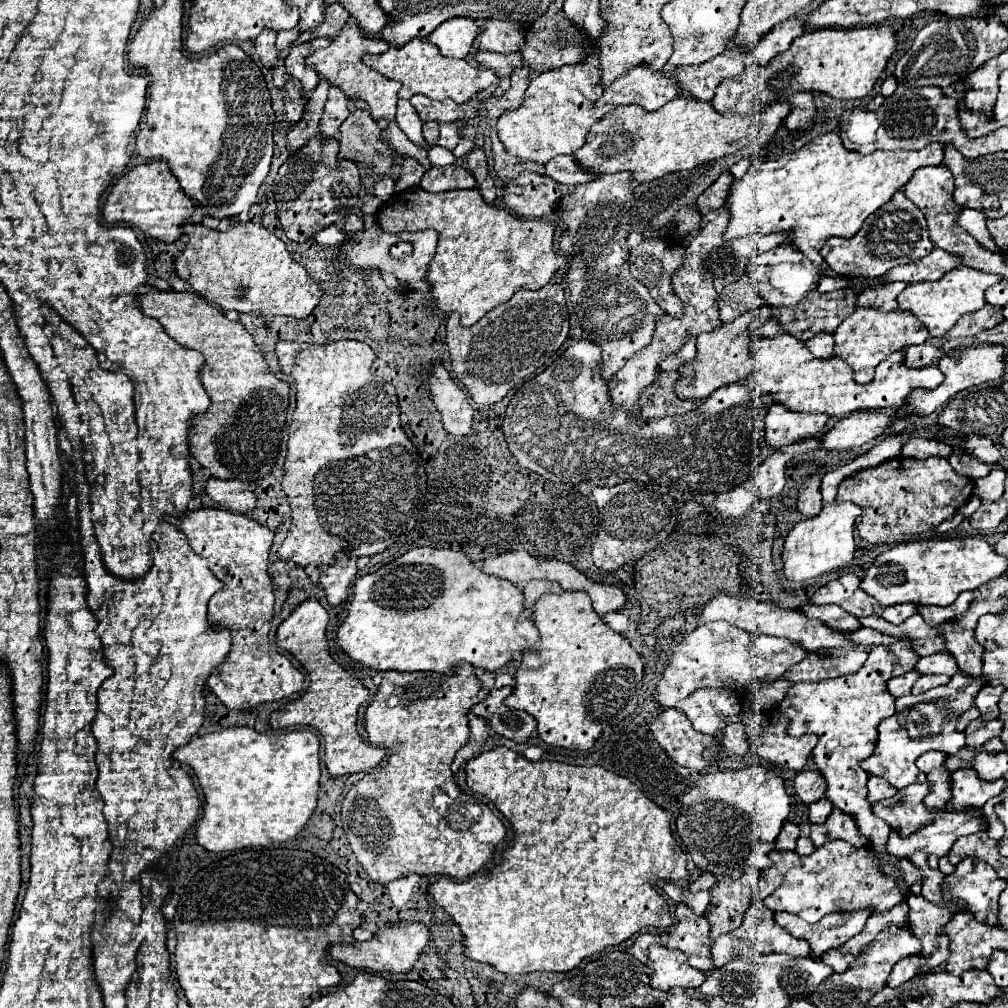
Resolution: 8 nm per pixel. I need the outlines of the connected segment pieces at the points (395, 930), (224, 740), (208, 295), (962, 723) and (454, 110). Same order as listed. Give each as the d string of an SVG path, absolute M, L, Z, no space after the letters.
M409 923L403 927L387 927L375 933L373 939L363 941L363 943L355 941L351 945L333 945L329 953L335 961L343 961L349 967L369 969L375 973L407 973L413 969L427 941L429 941L429 929L423 923Z
M229 727L229 729L221 729L221 731L215 731L215 733L207 733L203 737L191 739L187 745L175 749L173 759L183 763L183 765L189 765L193 769L193 773L199 781L199 787L203 791L205 803L203 803L203 815L201 815L201 819L197 821L197 827L195 827L195 839L207 851L233 851L233 849L249 849L249 847L267 847L269 843L283 843L287 839L293 839L305 827L311 813L315 811L321 769L319 769L319 739L311 731L291 731L291 733L285 733L285 735L269 737L269 735L257 733L251 727Z
M245 223L231 225L231 229L225 233L207 229L203 225L185 225L183 231L189 237L189 243L175 261L175 271L183 281L193 287L195 293L217 305L221 311L239 311L249 315L291 315L295 319L305 319L319 305L323 291L317 283L311 281L307 271L291 259L285 243L277 239L269 229Z
M971 707L971 709L967 709L961 717L959 717L959 723L957 723L957 731L965 731L967 729L967 725L971 723L971 721L975 721L975 719L979 719L981 716L978 709L975 707Z
M415 95L415 97L411 97L411 105L415 107L415 111L419 113L419 119L423 123L468 121L477 115L477 109L471 104L457 104L452 99L437 101L429 99L425 95Z

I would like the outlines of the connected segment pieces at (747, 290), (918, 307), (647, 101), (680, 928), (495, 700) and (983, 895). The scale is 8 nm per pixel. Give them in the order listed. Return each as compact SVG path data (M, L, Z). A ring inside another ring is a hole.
M743 275L739 281L723 287L719 295L719 319L721 323L735 321L747 311L757 311L761 307L761 297L757 295L751 279Z
M959 265L953 271L949 271L949 275L945 275L945 279L941 279L941 281L907 285L899 293L897 303L899 303L901 311L913 313L925 325L925 329L929 331L931 337L943 337L959 321L961 315L979 311L985 305L985 291L999 281L1001 281L1001 275L973 271L969 267Z
M635 67L625 77L617 79L609 87L599 105L639 105L645 111L657 111L671 99L679 95L675 81L667 75L667 71L649 71L649 67Z
M687 905L675 909L675 929L669 933L667 947L679 949L687 955L687 963L699 971L711 971L711 945L709 923L705 917L697 917Z
M513 687L493 689L485 701L477 703L471 709L471 713L475 713L477 717L483 717L505 739L525 743L535 731L535 719L525 711L509 709L503 705L503 699L509 697L511 693L513 693Z
M979 859L961 861L951 875L945 875L945 879L941 883L945 901L949 901L951 905L959 905L961 911L969 911L971 915L975 915L975 919L979 919L987 925L999 925L997 923L997 909L999 909L997 901L1005 887L1007 887L1007 883L1003 879L999 879L999 875L993 871L993 867L989 867L989 863L979 861Z

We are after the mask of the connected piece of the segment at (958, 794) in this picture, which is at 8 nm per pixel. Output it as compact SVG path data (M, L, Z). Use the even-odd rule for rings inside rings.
M961 765L953 771L953 797L947 803L947 811L961 813L971 807L983 807L991 797L999 795L1007 785L1005 779L997 781L981 781L969 765Z

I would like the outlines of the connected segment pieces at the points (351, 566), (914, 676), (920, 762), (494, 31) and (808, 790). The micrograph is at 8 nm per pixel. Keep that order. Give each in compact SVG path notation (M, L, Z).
M345 553L335 555L335 563L321 569L319 585L325 591L325 597L331 605L339 605L347 599L347 591L355 575L357 575L357 559Z
M909 671L909 673L905 673L905 675L897 677L897 679L891 679L891 681L887 683L889 693L891 693L893 697L903 697L903 695L909 695L909 693L911 693L913 683L915 683L919 677L921 677L921 673L919 673L919 671Z
M929 751L917 759L917 767L923 773L931 771L933 767L941 767L943 763L945 763L945 753L941 753L941 751Z
M487 20L479 38L479 48L501 54L518 52L525 42L519 30L521 26L515 21Z
M799 771L795 777L795 791L799 795L799 799L805 805L815 803L817 799L821 799L827 791L827 783L825 777L819 771Z

